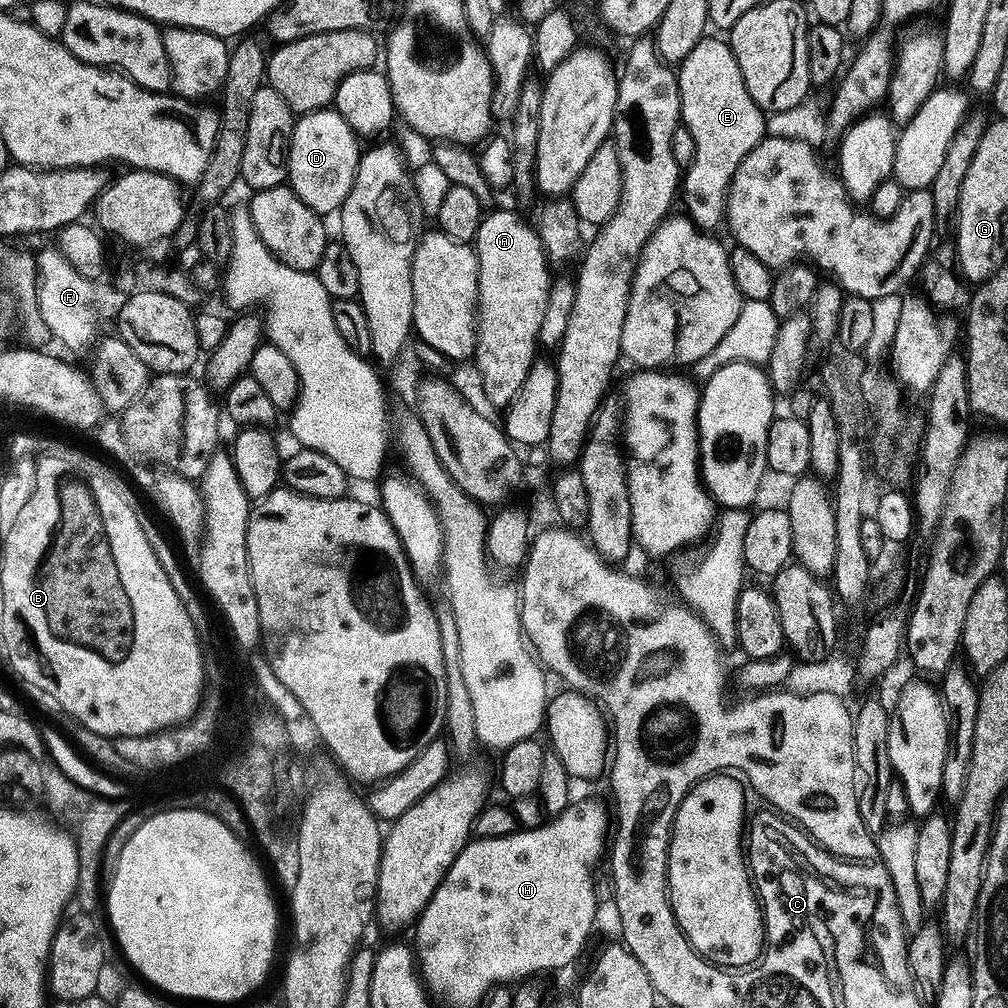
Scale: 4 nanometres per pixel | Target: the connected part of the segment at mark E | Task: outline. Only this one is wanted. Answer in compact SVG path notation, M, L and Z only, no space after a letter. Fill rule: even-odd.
M703 38L694 47L693 53L678 68L680 82L680 115L683 127L696 143L696 159L687 169L682 180L682 200L688 203L687 215L696 223L697 228L712 234L715 228L724 228L728 214L728 192L732 180L738 174L742 162L766 136L766 114L750 98L746 81L742 76L740 61L735 58L728 42Z

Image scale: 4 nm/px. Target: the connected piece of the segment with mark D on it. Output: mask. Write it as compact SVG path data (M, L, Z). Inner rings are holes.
M336 110L313 112L303 117L292 133L290 184L307 208L319 214L339 213L352 193L362 159L361 141L343 115Z

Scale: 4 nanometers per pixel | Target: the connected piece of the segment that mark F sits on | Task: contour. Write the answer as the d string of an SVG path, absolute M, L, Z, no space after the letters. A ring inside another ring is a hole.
M57 247L46 249L38 256L39 302L41 320L47 324L51 335L72 352L84 352L99 339L96 290L85 273L69 262Z

